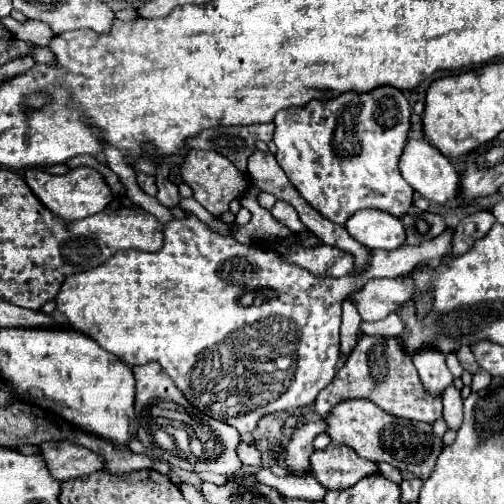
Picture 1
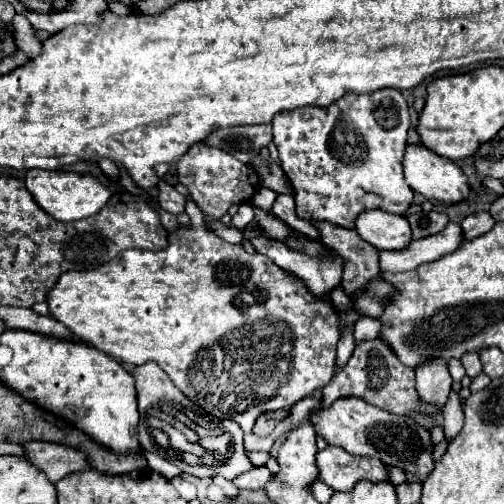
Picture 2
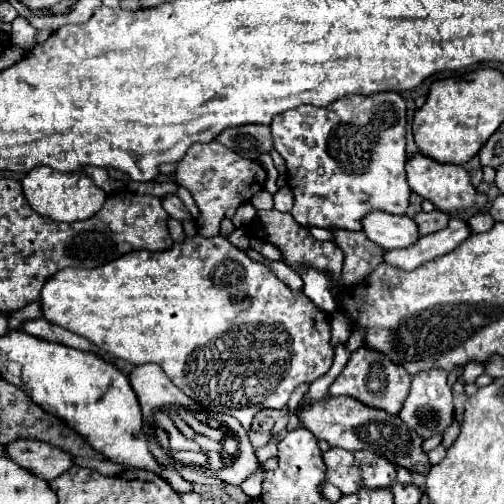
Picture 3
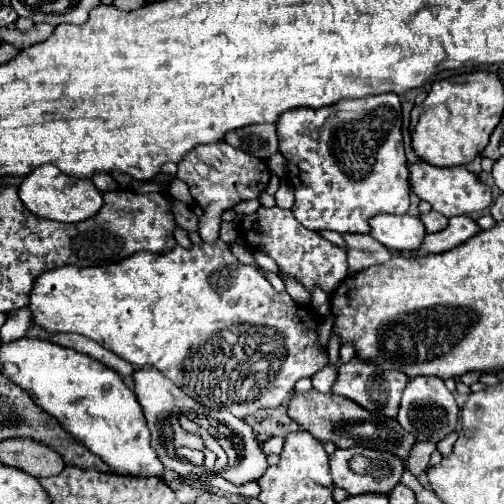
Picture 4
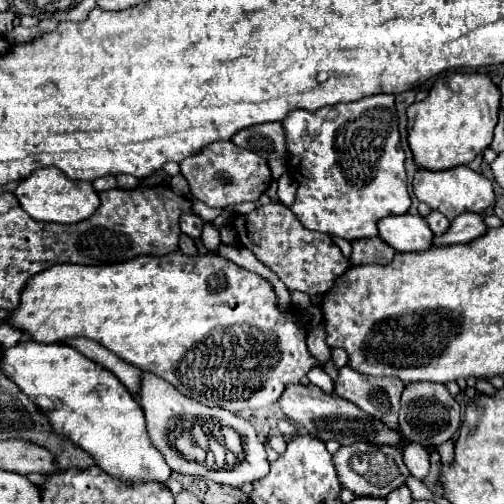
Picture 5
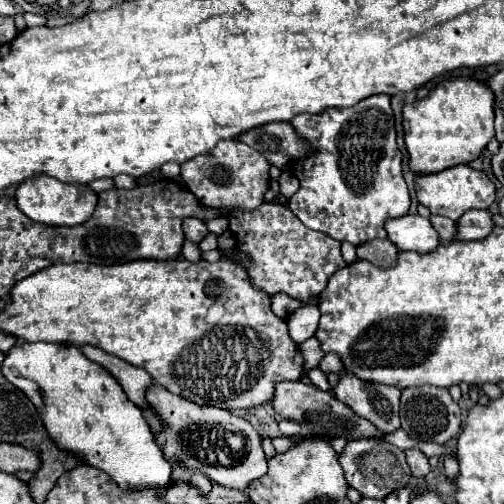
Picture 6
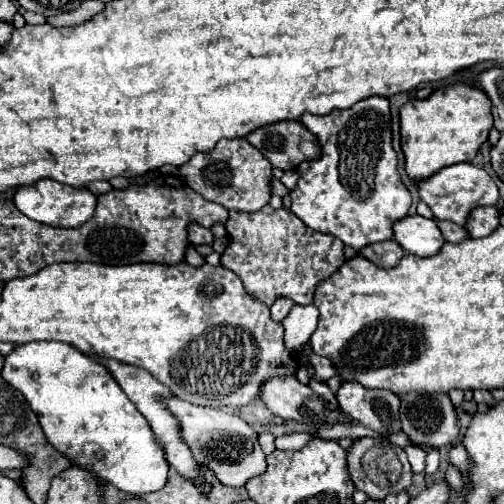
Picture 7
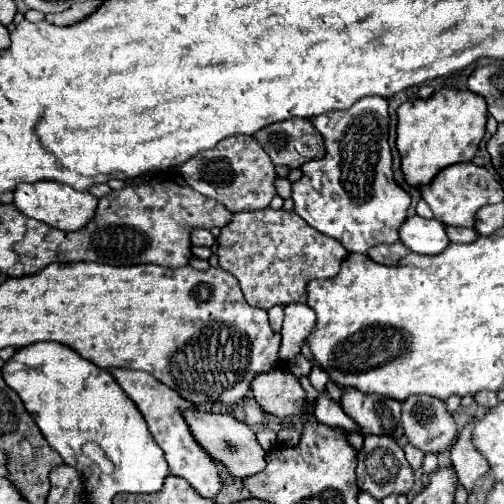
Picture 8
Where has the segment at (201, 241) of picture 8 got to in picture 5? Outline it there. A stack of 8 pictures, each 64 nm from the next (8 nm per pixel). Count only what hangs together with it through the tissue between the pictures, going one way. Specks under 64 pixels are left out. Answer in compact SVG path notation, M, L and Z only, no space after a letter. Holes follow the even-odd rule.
M186 212L182 218L180 218L180 228L186 236L190 236L192 240L200 238L202 234L202 226L204 226L204 220L192 212Z

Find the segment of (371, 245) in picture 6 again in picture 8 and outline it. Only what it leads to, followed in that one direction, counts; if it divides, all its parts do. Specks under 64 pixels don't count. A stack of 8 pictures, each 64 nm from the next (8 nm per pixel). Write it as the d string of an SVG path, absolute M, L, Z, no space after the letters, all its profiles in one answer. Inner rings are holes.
M396 242L392 246L380 246L380 248L372 248L372 252L368 252L368 256L378 262L378 264L384 264L384 266L394 266L400 258L404 258L406 254L410 254L410 250L402 244L402 242Z

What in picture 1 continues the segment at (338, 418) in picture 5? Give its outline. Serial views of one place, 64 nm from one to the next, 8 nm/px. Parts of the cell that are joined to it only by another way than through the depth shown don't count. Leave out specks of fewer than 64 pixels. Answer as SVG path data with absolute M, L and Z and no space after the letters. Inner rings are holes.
M354 398L336 404L324 418L324 422L326 434L332 442L350 446L362 458L374 462L388 462L402 472L412 472L420 480L426 480L432 474L434 462L442 452L442 440L432 434L430 424L386 414L382 408L364 398Z

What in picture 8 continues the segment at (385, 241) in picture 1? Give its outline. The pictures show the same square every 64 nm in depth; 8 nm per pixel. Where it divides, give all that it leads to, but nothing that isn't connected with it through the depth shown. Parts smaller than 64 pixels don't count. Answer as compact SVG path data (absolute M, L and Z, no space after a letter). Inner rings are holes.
M412 216L400 226L400 240L416 254L440 254L450 244L446 224L422 216Z

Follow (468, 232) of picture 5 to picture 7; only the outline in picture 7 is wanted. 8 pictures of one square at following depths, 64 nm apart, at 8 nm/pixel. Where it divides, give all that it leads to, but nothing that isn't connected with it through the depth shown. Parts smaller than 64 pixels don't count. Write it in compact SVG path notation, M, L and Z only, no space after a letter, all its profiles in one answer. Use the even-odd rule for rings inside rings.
M498 206L476 208L476 212L472 212L466 222L466 228L472 238L490 236L490 232L496 230L498 226L500 226L500 208Z

